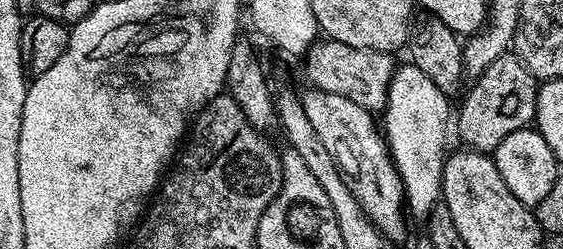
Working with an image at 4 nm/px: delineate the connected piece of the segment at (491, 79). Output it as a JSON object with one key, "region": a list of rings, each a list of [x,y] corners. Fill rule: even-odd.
{"region":[[[516,56],[496,59],[488,71],[473,82],[462,101],[462,110],[456,113],[456,133],[467,150],[493,154],[495,147],[504,143],[512,131],[527,128],[534,121],[539,82],[526,70],[526,65]]]}

